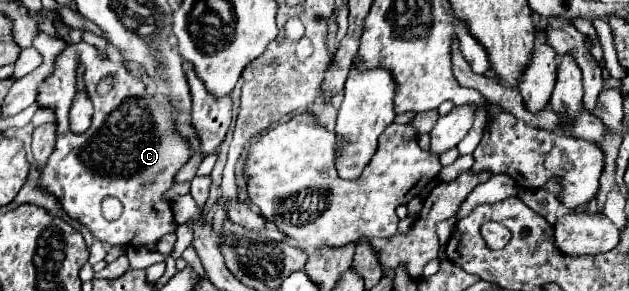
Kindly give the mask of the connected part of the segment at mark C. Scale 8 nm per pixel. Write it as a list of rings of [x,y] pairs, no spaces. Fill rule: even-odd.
[[[78,42],[76,46],[66,48],[60,58],[56,58],[56,70],[52,70],[52,74],[48,76],[48,80],[44,80],[42,88],[36,92],[36,104],[40,108],[50,108],[50,104],[54,106],[54,114],[56,114],[56,146],[52,156],[48,158],[46,166],[40,170],[40,178],[38,178],[38,188],[42,192],[52,194],[60,204],[62,210],[78,220],[80,224],[84,224],[92,236],[100,242],[106,244],[116,244],[116,246],[146,246],[146,244],[156,244],[164,234],[174,232],[176,230],[176,222],[174,222],[174,214],[168,202],[162,200],[162,194],[172,188],[174,184],[174,176],[176,172],[188,162],[188,140],[180,138],[178,132],[172,126],[172,106],[164,100],[158,100],[154,96],[148,96],[146,86],[142,84],[142,80],[134,78],[126,66],[122,66],[120,62],[112,62],[102,60],[96,52],[94,46],[86,44],[86,42]],[[76,60],[82,60],[86,64],[86,74],[84,80],[92,82],[92,102],[94,102],[94,118],[92,118],[92,128],[86,130],[84,134],[76,136],[70,132],[68,128],[68,110],[70,104],[74,100],[74,92],[76,92]],[[110,76],[112,78],[112,88],[100,96],[96,92],[96,86],[102,78]],[[106,196],[114,196],[120,198],[124,210],[122,216],[118,220],[108,222],[102,216],[102,200]]]

